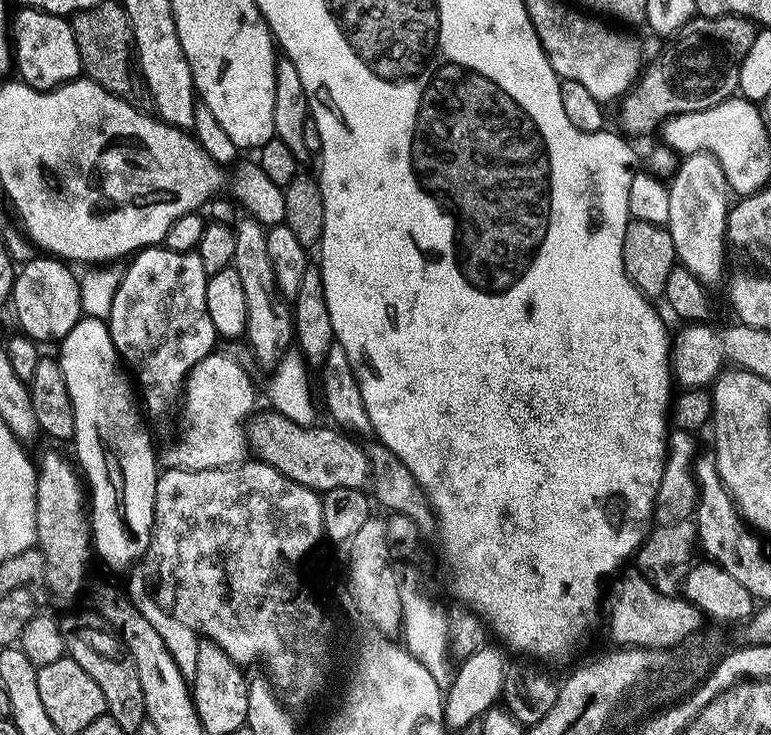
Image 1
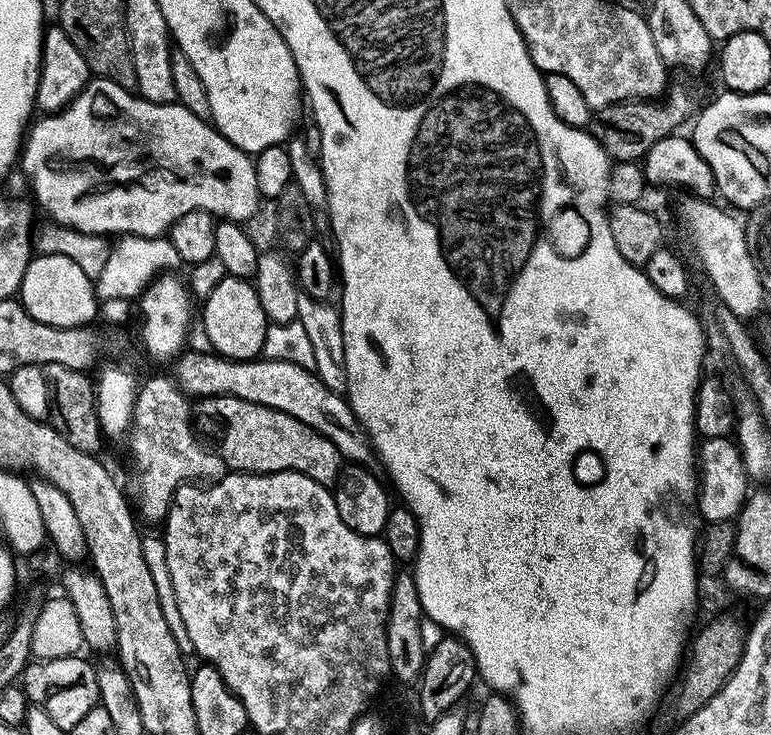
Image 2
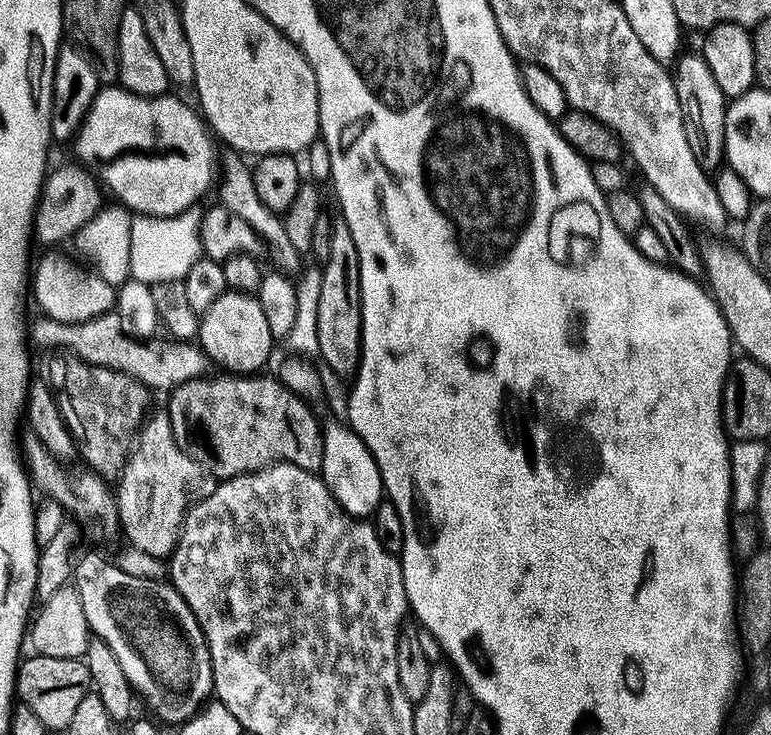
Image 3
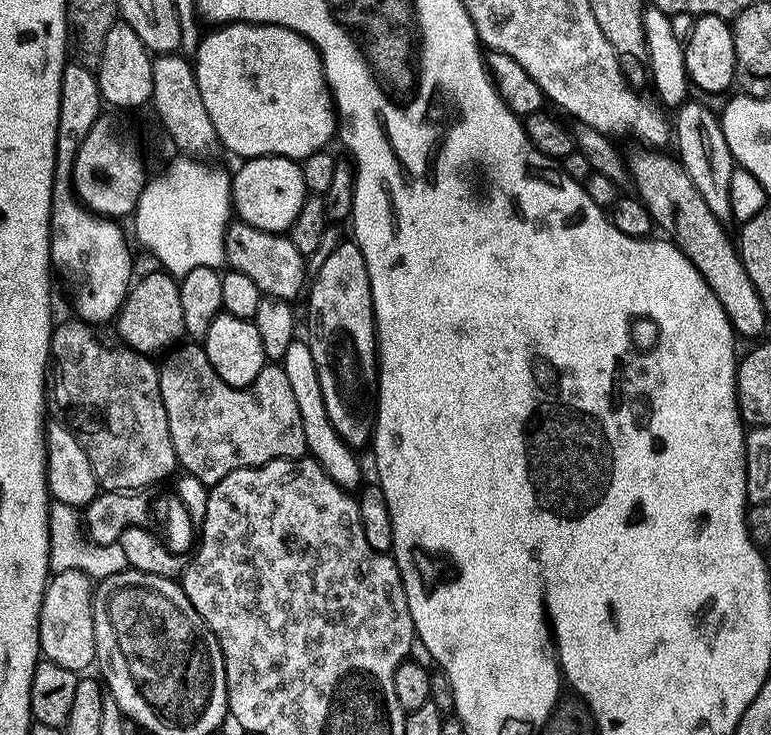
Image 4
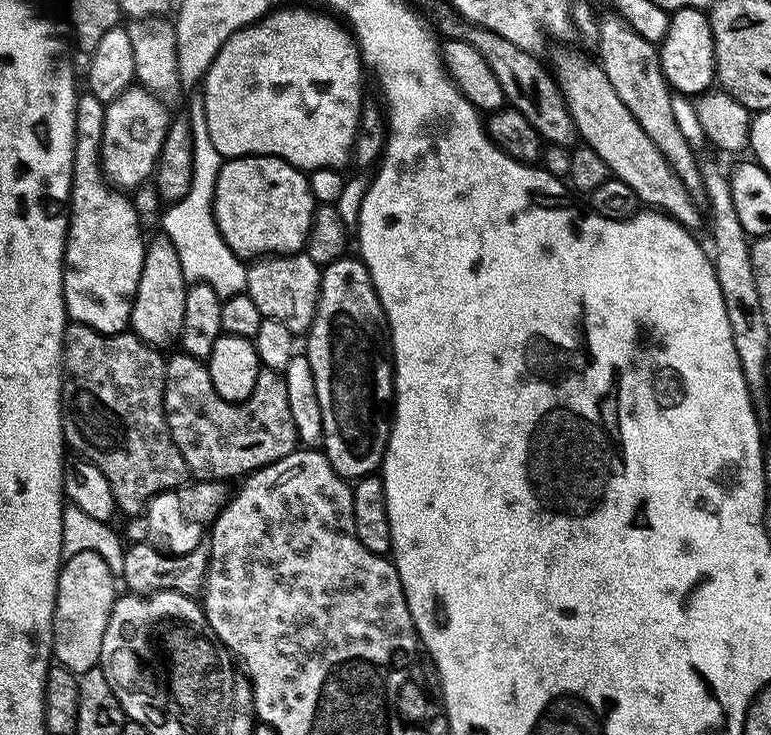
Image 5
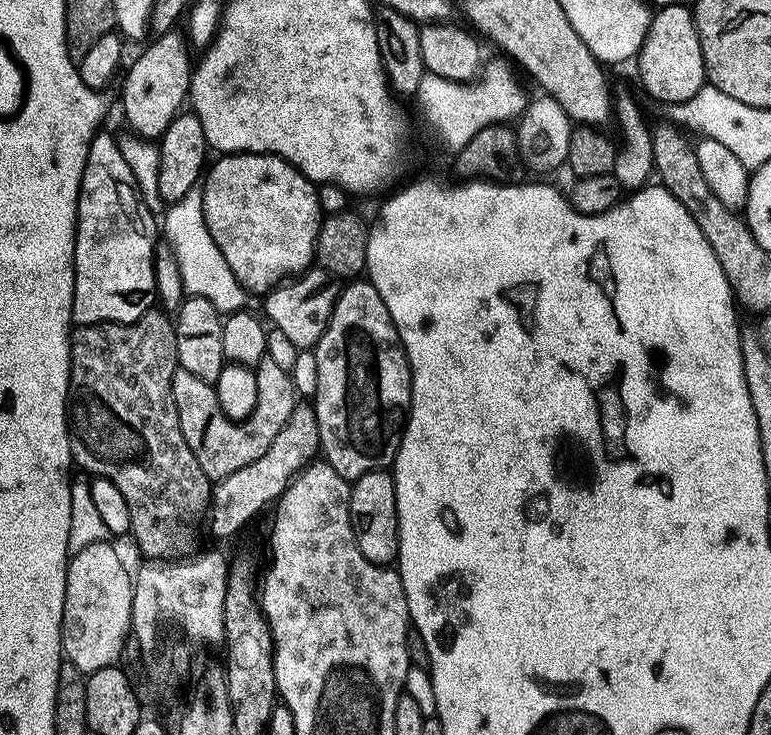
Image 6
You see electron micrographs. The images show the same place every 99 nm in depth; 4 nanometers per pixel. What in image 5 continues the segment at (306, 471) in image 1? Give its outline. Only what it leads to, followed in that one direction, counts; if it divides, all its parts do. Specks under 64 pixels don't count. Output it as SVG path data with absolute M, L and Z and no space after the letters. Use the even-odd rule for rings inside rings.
M177 354L167 361L166 370L166 414L170 434L182 454L186 458L189 473L197 481L233 482L247 478L253 472L261 472L274 462L286 458L290 453L297 451L300 439L298 430L294 430L294 417L290 411L290 394L286 390L283 375L278 372L261 371L258 386L254 394L246 402L231 404L214 390L214 382L210 378L210 370L205 361Z

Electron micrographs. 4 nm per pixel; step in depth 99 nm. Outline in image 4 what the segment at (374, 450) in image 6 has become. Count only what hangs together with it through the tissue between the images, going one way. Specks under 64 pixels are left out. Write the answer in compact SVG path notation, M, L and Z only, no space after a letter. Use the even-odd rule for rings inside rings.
M343 242L335 250L334 254L326 260L326 266L322 267L320 273L314 276L310 284L310 291L307 293L308 300L308 332L306 336L307 344L313 352L314 363L318 370L318 380L322 382L322 396L326 398L326 410L330 413L330 422L334 422L334 430L342 437L353 450L368 448L371 445L374 429L376 426L376 398L378 395L378 385L380 383L380 354L376 342L376 311L374 310L374 298L372 297L372 287L370 286L370 274L366 266L366 258L362 250L354 242Z

